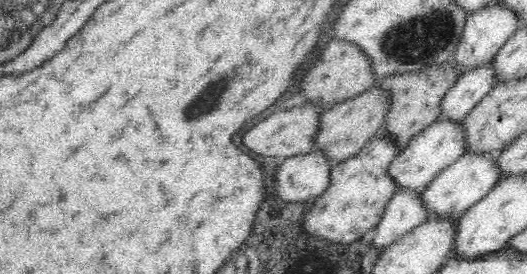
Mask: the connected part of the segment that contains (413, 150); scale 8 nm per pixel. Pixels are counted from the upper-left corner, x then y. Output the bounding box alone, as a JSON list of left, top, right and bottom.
[387,120,465,194]

